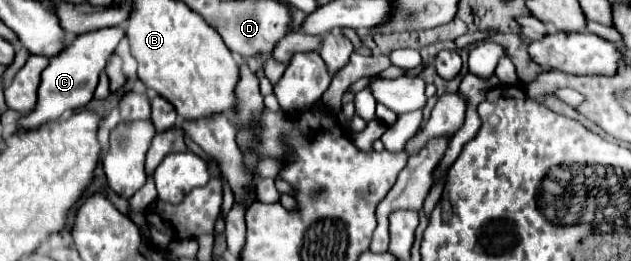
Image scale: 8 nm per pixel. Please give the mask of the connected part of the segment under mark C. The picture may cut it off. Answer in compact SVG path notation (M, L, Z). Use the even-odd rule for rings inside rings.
M103 28L95 32L85 32L77 36L71 44L67 44L59 54L49 58L49 66L41 74L41 84L37 92L37 104L31 112L19 118L17 130L35 130L43 124L55 122L61 116L83 108L91 98L99 82L99 74L107 64L107 58L115 52L119 40L123 38L123 30Z

